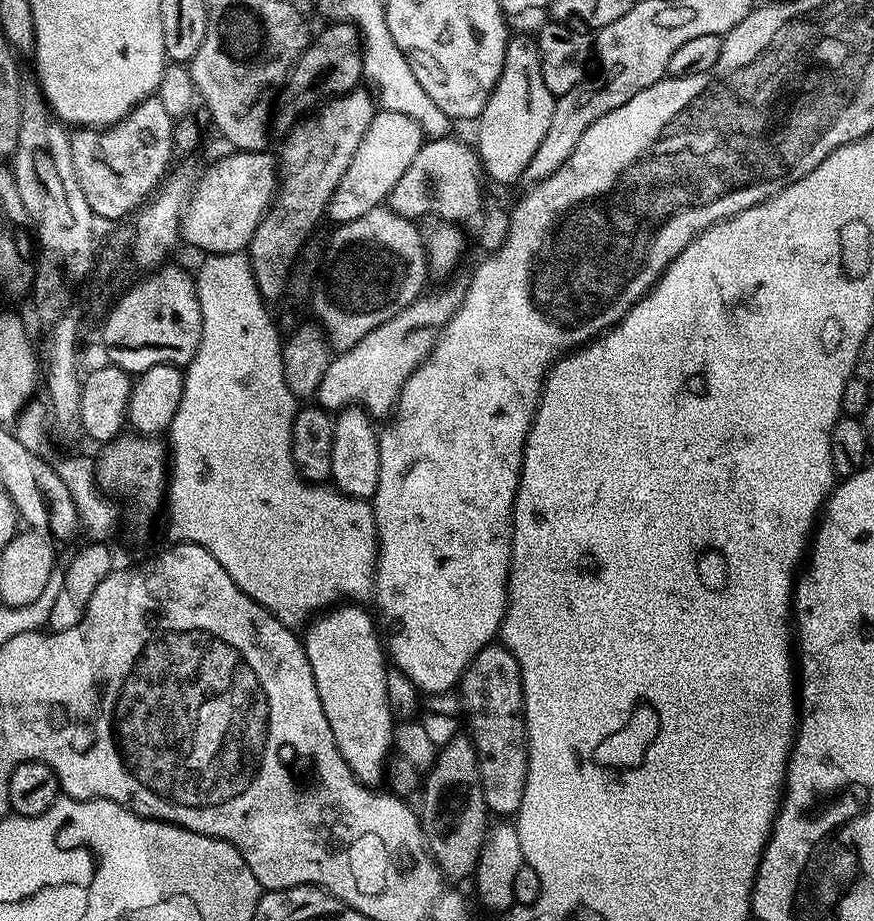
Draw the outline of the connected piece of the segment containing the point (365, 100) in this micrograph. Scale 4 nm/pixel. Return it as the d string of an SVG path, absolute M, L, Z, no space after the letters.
M357 86L351 92L343 92L341 96L333 96L321 103L315 111L301 119L305 119L301 124L300 121L293 123L283 137L284 145L278 151L278 191L268 213L262 222L258 222L258 230L254 230L254 238L246 249L254 278L258 282L258 290L264 295L265 301L279 301L283 297L288 275L297 267L298 257L315 233L312 231L316 223L325 219L330 198L338 182L342 182L342 174L346 174L346 166L350 166L350 158L354 158L354 150L358 150L358 142L362 142L362 134L366 134L366 126L370 126L377 111L378 105L373 93L367 87Z

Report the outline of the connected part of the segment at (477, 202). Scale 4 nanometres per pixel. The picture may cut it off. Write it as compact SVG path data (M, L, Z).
M449 134L425 139L418 154L414 154L414 162L410 162L406 174L402 174L390 190L387 207L413 222L419 221L419 216L465 222L471 216L481 215L486 203L486 173L475 147L469 141L467 144L464 140L455 140L454 136Z

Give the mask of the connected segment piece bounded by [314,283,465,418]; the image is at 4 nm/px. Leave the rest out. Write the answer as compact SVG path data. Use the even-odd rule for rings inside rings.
M448 284L445 288L425 291L416 301L408 304L394 318L382 322L362 342L350 350L333 355L328 361L326 374L314 397L319 407L329 410L359 406L373 418L387 417L396 407L396 399L404 383L414 370L432 352L436 337L443 332L450 318L464 301L465 285Z

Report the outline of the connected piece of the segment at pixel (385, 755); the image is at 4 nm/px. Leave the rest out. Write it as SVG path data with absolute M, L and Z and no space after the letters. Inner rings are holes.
M344 602L316 618L321 620L313 619L307 625L308 633L303 633L302 647L310 662L314 682L318 686L318 698L322 698L326 722L330 722L330 730L334 730L334 742L338 742L338 750L342 758L346 758L346 766L350 766L350 770L363 784L376 786L379 785L376 784L379 780L381 783L385 779L386 765L393 751L394 717L390 710L390 702L386 698L386 648L382 643L381 633L380 636L376 633L376 624L372 621L373 613L368 613L364 608L367 607Z

